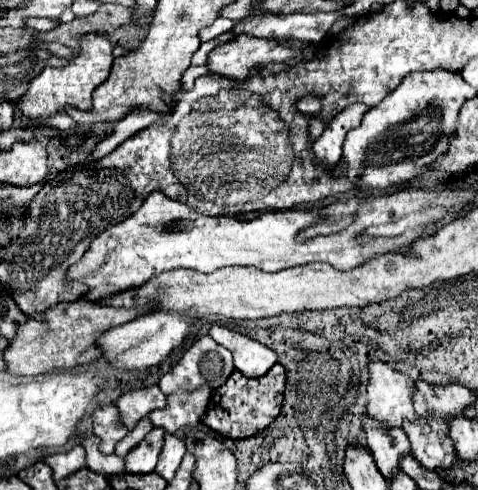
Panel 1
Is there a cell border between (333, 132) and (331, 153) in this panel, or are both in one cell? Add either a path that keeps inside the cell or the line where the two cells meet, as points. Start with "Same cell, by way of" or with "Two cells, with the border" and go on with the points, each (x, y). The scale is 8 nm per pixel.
Same cell, by way of (328, 141)

